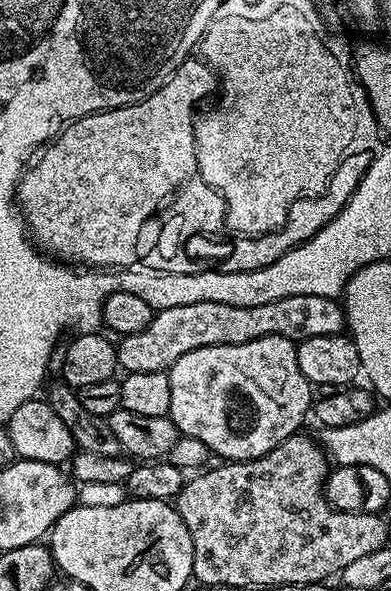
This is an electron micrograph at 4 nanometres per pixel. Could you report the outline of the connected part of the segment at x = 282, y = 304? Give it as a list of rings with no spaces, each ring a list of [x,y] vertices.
[[[294,294],[290,298],[278,298],[278,302],[265,302],[262,306],[226,306],[226,302],[194,302],[194,306],[170,306],[170,310],[156,312],[146,330],[123,337],[116,344],[116,363],[125,373],[154,374],[167,372],[174,366],[174,362],[178,362],[178,358],[182,358],[182,354],[190,354],[190,350],[206,346],[238,346],[267,336],[285,336],[288,340],[299,342],[306,338],[338,336],[345,328],[343,307],[331,296]]]

